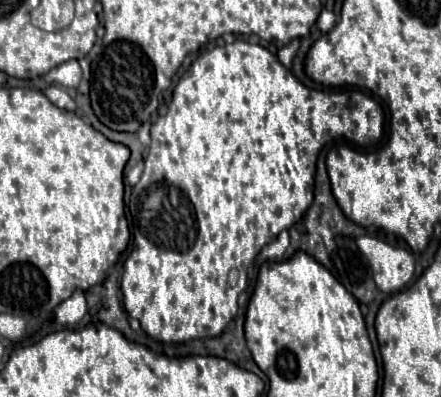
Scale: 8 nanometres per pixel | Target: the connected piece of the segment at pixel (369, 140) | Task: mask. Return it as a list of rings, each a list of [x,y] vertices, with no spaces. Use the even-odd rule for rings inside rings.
[[[234,41],[226,43],[222,47],[214,47],[210,51],[204,51],[184,73],[184,77],[174,87],[172,103],[168,107],[168,113],[164,117],[158,117],[158,121],[152,125],[150,135],[152,143],[148,149],[148,157],[144,161],[144,173],[130,195],[130,215],[132,215],[132,253],[128,255],[124,263],[122,273],[122,293],[124,293],[124,307],[130,317],[140,321],[140,327],[162,343],[186,343],[192,339],[206,339],[206,337],[218,337],[225,330],[230,319],[236,317],[239,306],[239,295],[247,288],[248,265],[254,263],[256,255],[274,241],[282,231],[290,229],[302,217],[302,213],[312,205],[314,201],[314,173],[316,173],[316,157],[320,149],[332,141],[332,127],[342,127],[344,135],[354,135],[350,141],[354,141],[358,147],[370,147],[382,141],[384,135],[384,111],[380,103],[376,103],[370,95],[358,91],[358,101],[352,101],[352,93],[344,89],[342,93],[324,93],[304,87],[280,61],[276,55],[272,55],[262,45],[252,45],[248,41]]]

